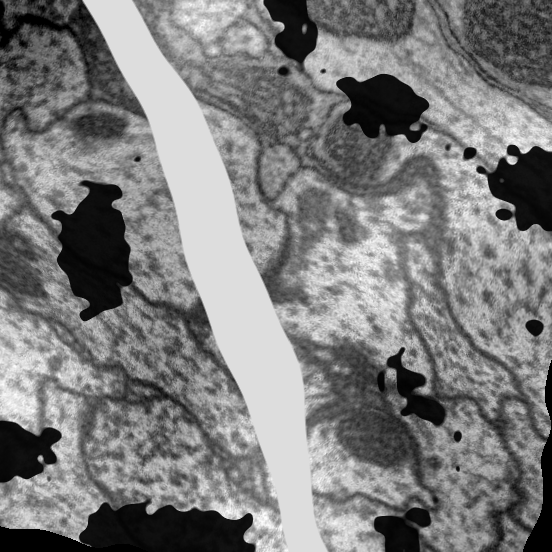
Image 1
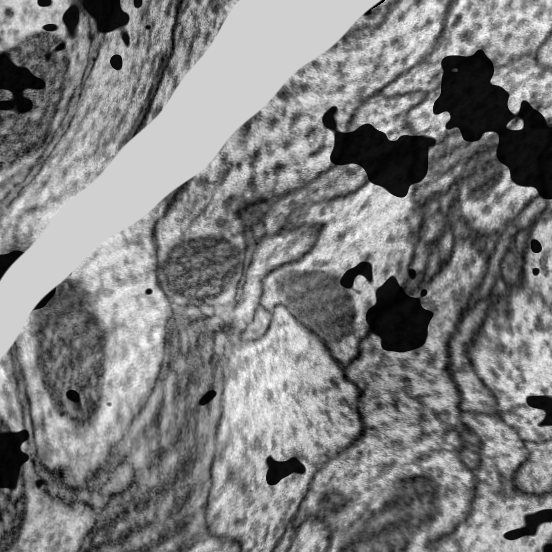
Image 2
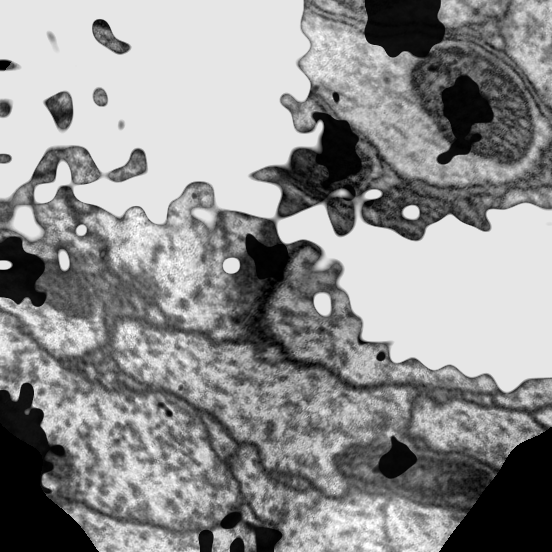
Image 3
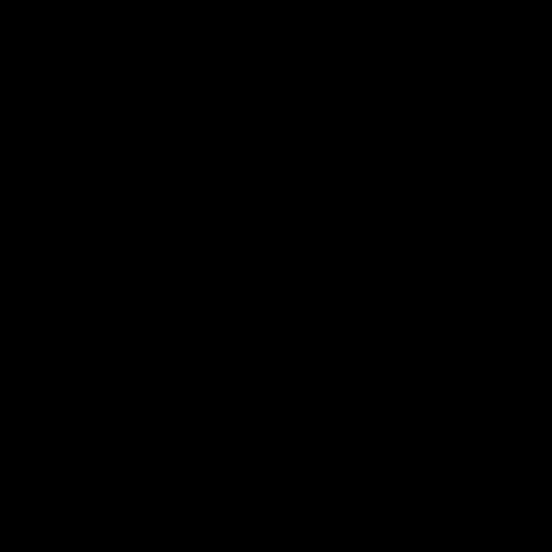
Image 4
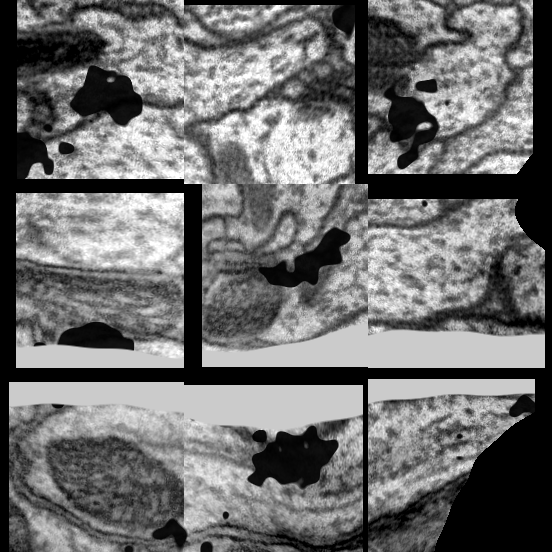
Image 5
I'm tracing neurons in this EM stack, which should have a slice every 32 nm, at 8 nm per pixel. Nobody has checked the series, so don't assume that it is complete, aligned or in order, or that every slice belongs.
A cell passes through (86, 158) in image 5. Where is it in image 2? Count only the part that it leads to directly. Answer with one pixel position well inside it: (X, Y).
(280, 412)

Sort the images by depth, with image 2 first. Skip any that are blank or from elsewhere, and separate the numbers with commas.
2, 5, 3, 1

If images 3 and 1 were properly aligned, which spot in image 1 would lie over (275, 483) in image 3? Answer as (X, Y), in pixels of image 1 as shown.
(82, 357)

